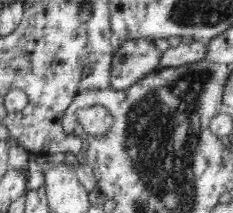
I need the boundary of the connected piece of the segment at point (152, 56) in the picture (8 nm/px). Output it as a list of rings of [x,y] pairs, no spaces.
[[[128,39],[115,47],[110,74],[112,89],[126,90],[160,68],[162,52],[150,39]]]

